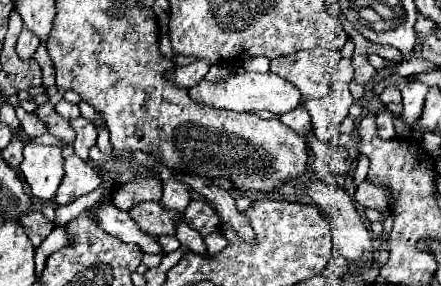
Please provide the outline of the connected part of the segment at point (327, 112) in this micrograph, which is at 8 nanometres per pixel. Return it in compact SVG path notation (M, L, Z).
M344 57L338 63L338 73L334 77L334 87L326 97L320 99L308 99L306 109L312 117L312 123L316 127L316 137L330 141L334 135L338 135L342 119L348 115L350 105L354 99L350 97L350 83L354 79L354 67L352 57Z

